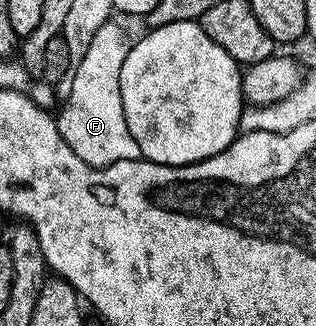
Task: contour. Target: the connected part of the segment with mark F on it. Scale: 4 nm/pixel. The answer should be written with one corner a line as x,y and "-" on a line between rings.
108,21
97,31
91,45
76,67
76,77
73,79
73,89
67,101
62,102
60,113
57,113
59,130
69,143
69,147
85,163
90,165
112,165
118,161
137,161
141,154
133,135
129,135
129,127
125,123
125,111
121,107
120,75
121,66
131,46
125,30
121,29
115,21

